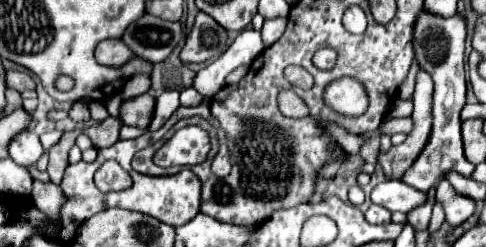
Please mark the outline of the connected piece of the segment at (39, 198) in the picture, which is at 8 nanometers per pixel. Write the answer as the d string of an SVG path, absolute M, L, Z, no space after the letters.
M40 180L34 182L34 190L32 190L32 202L44 212L48 214L50 222L60 222L58 216L60 216L60 208L62 204L66 202L66 194L62 192L60 186L56 184L42 184Z

